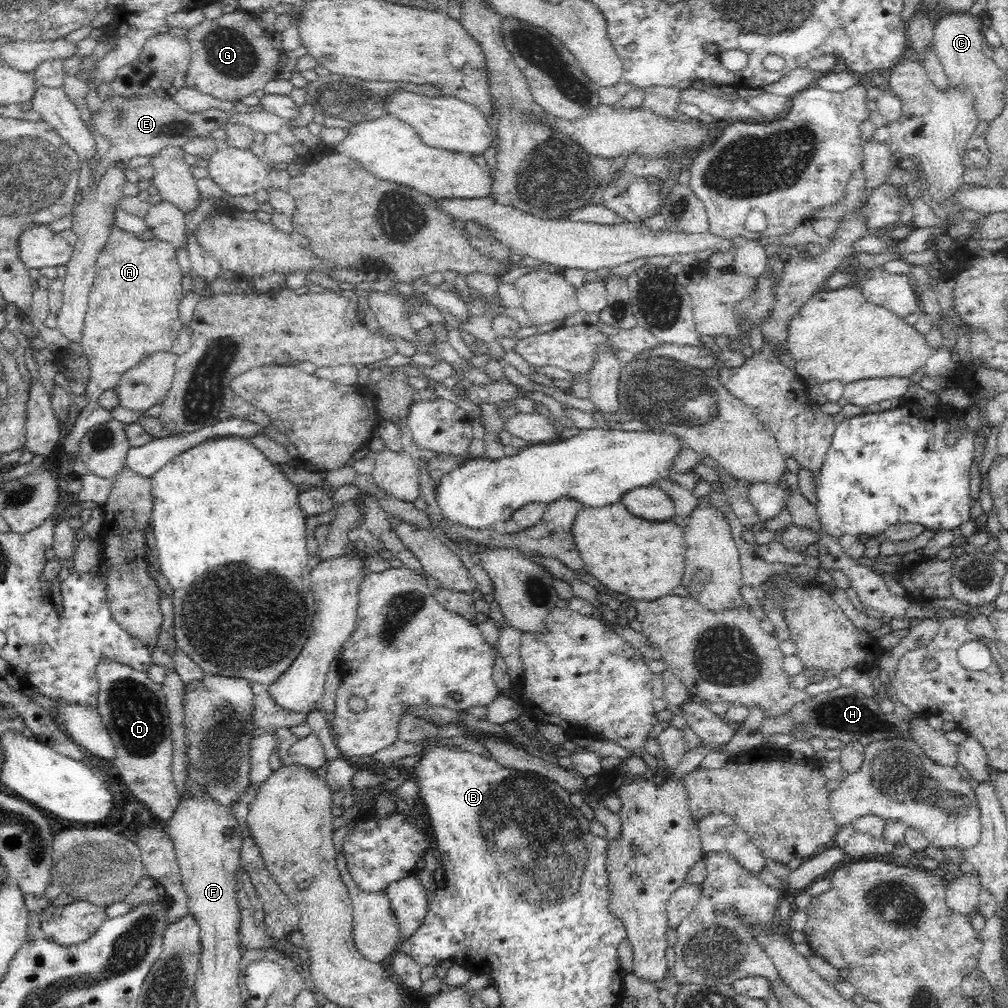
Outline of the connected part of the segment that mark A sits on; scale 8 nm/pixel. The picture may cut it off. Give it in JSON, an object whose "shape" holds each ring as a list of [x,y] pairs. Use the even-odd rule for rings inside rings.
{"shape":[[[115,225],[110,228],[110,236],[103,246],[96,264],[94,282],[87,298],[86,320],[81,341],[82,352],[88,357],[91,366],[85,391],[88,404],[71,421],[70,433],[66,436],[63,444],[65,453],[71,462],[72,455],[79,453],[79,442],[83,434],[86,434],[90,427],[113,418],[110,412],[98,404],[100,394],[109,388],[115,388],[121,376],[129,368],[140,364],[149,355],[170,353],[174,341],[183,328],[183,323],[178,317],[178,304],[184,296],[182,291],[183,276],[176,258],[176,253],[180,248],[156,238],[140,240],[136,234],[125,232]]]}

